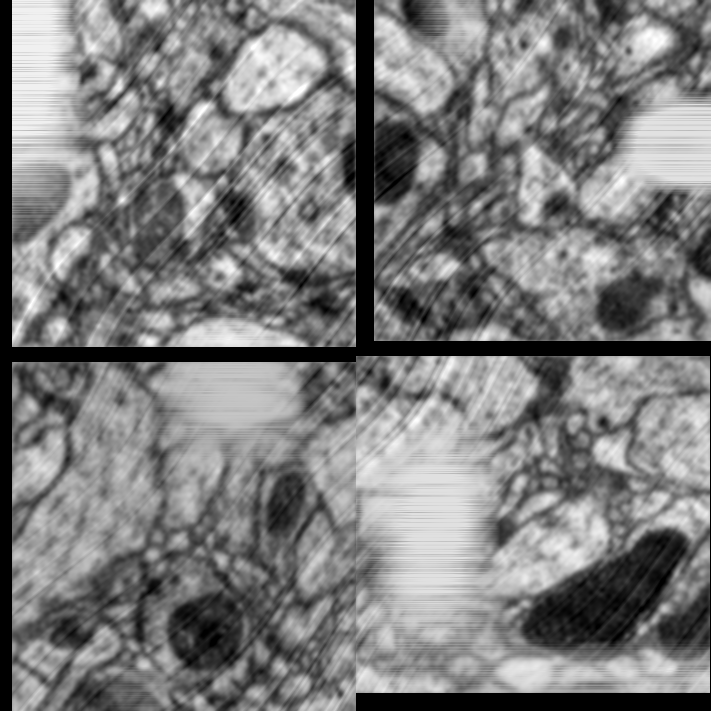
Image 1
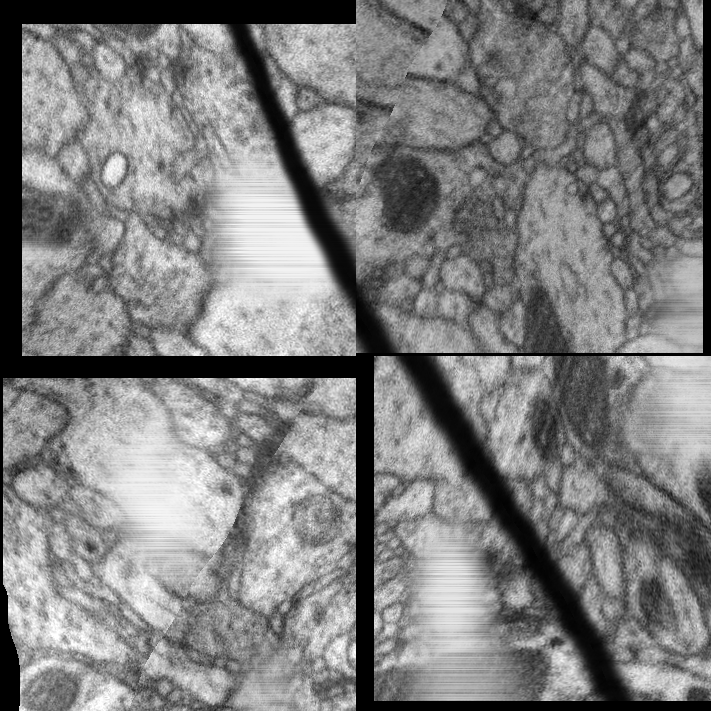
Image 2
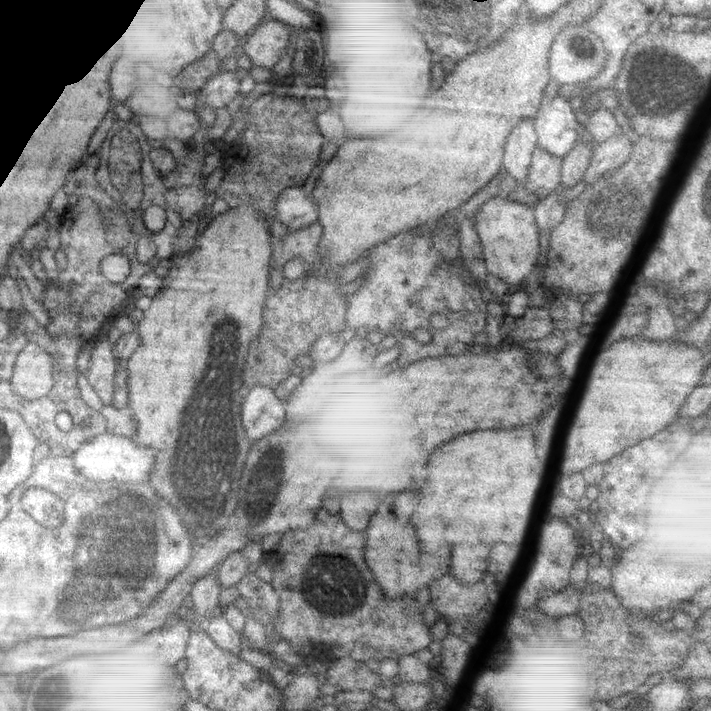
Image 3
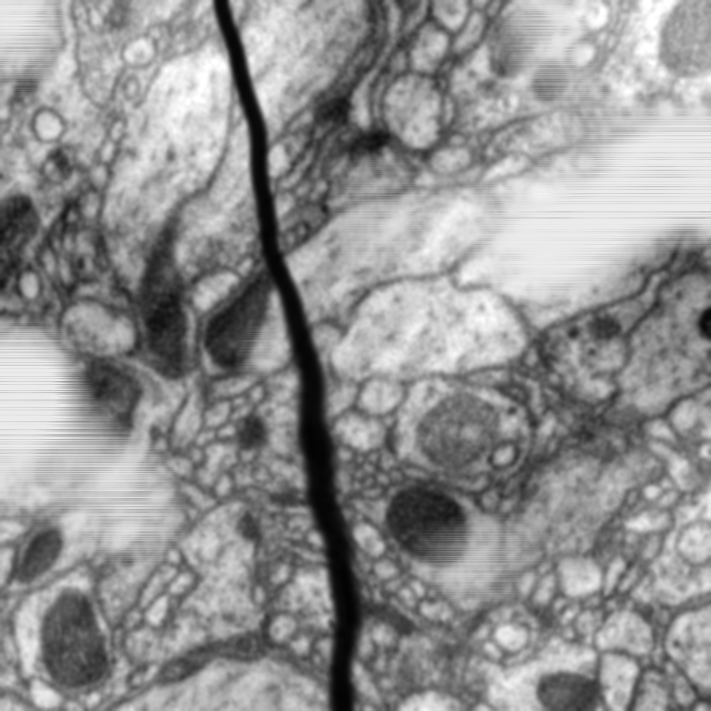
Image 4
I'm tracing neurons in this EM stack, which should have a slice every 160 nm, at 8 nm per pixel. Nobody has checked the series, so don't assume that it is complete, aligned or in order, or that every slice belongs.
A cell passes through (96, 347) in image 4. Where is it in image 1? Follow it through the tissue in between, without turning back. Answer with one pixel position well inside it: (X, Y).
(28, 476)

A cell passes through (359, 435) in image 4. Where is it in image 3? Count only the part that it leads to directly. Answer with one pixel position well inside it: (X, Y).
(454, 602)

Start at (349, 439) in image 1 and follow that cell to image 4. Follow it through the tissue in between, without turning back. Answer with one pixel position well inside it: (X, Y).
(411, 329)

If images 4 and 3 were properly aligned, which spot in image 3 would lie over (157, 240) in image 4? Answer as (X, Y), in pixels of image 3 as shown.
(202, 370)

